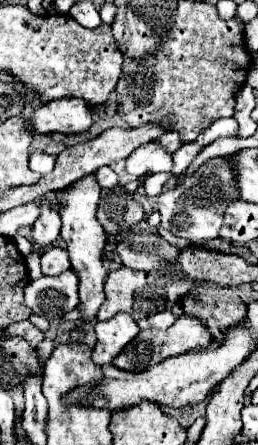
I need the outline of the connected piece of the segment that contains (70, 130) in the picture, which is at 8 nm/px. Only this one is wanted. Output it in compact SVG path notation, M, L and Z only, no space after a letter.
M60 98L42 104L28 118L30 130L36 134L80 134L94 122L94 110L78 98Z

